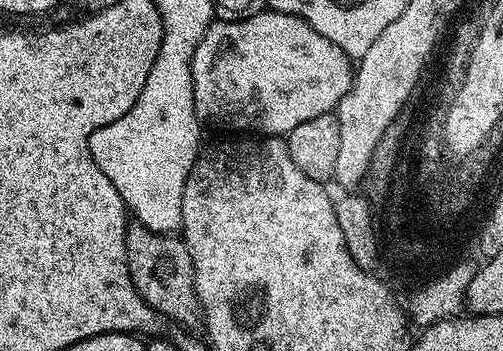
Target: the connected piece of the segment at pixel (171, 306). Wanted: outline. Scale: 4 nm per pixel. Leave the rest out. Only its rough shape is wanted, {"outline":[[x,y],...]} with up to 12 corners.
{"outline":[[133,224],[133,287],[162,319],[202,321],[184,241]]}

